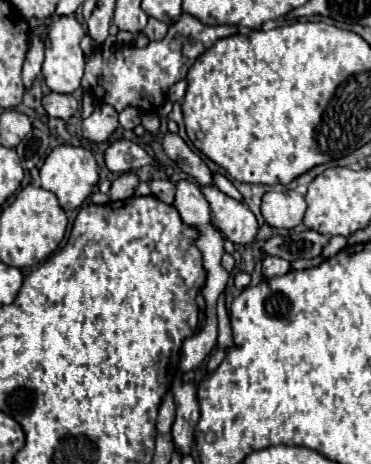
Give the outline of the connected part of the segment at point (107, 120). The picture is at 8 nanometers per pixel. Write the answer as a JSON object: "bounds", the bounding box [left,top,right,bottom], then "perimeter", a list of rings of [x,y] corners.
{"bounds":[83,104,119,142],"perimeter":[[[101,104],[95,108],[95,112],[83,120],[83,138],[91,142],[105,142],[119,126],[115,108],[109,108],[109,104]]]}

